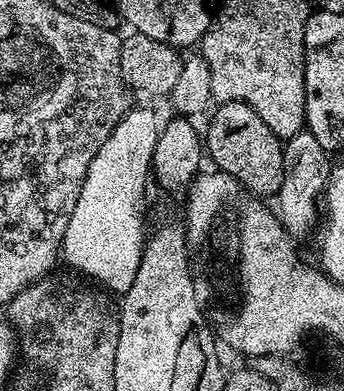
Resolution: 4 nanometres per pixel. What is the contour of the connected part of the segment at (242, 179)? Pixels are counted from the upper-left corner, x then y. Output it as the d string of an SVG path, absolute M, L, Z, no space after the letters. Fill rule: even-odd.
M226 100L219 105L216 113L211 113L212 121L208 124L208 136L206 132L206 156L213 160L219 171L227 176L233 176L237 185L249 188L253 197L275 197L279 193L284 181L284 144L258 118L258 114L241 100Z

